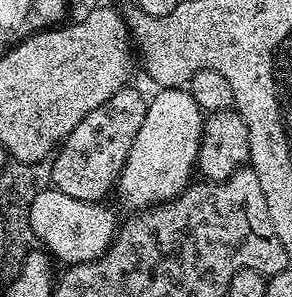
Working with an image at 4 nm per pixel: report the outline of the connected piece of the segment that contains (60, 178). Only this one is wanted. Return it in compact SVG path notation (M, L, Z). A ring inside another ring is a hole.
M133 88L115 91L107 103L99 103L99 107L89 112L79 122L79 127L65 137L51 157L52 188L58 189L63 195L71 195L71 199L94 203L104 202L105 196L114 192L127 163L127 155L131 155L135 135L139 135L139 127L143 127L147 97Z

